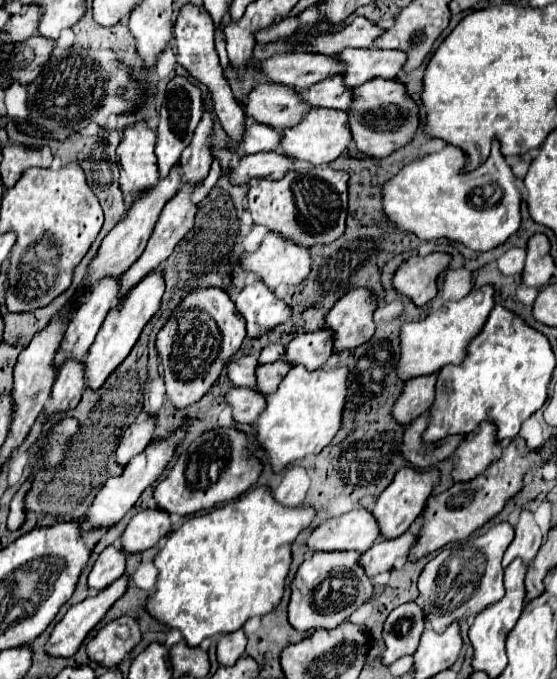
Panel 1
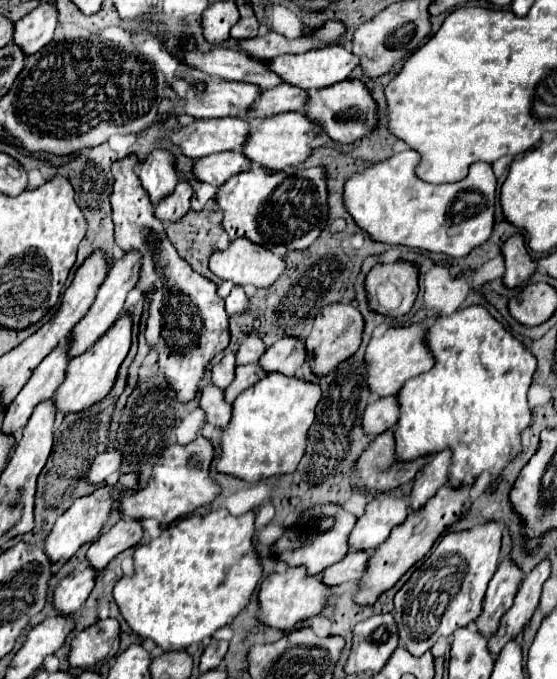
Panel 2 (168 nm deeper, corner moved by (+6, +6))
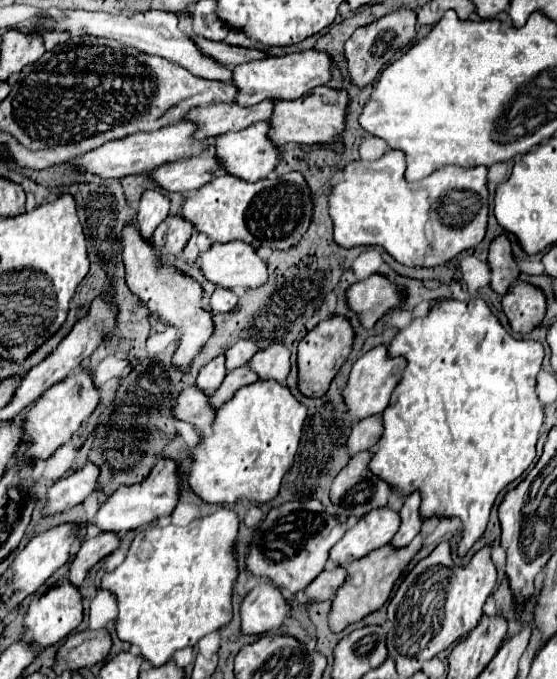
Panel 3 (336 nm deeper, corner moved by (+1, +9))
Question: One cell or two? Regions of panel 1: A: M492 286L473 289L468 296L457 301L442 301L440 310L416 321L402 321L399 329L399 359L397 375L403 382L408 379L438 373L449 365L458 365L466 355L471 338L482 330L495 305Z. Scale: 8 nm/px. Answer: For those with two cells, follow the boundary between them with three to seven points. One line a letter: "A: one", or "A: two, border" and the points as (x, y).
A: one

